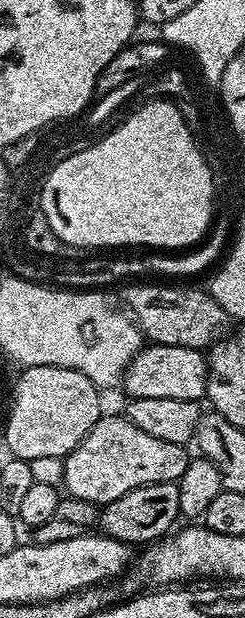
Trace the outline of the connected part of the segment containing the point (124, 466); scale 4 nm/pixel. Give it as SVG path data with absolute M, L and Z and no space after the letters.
M106 413L87 432L85 439L66 454L65 480L63 490L68 497L96 502L98 507L106 506L119 496L127 496L131 488L143 484L175 482L187 472L191 454L185 446L171 444L171 440L158 440L147 436L143 428L135 428L128 416Z

